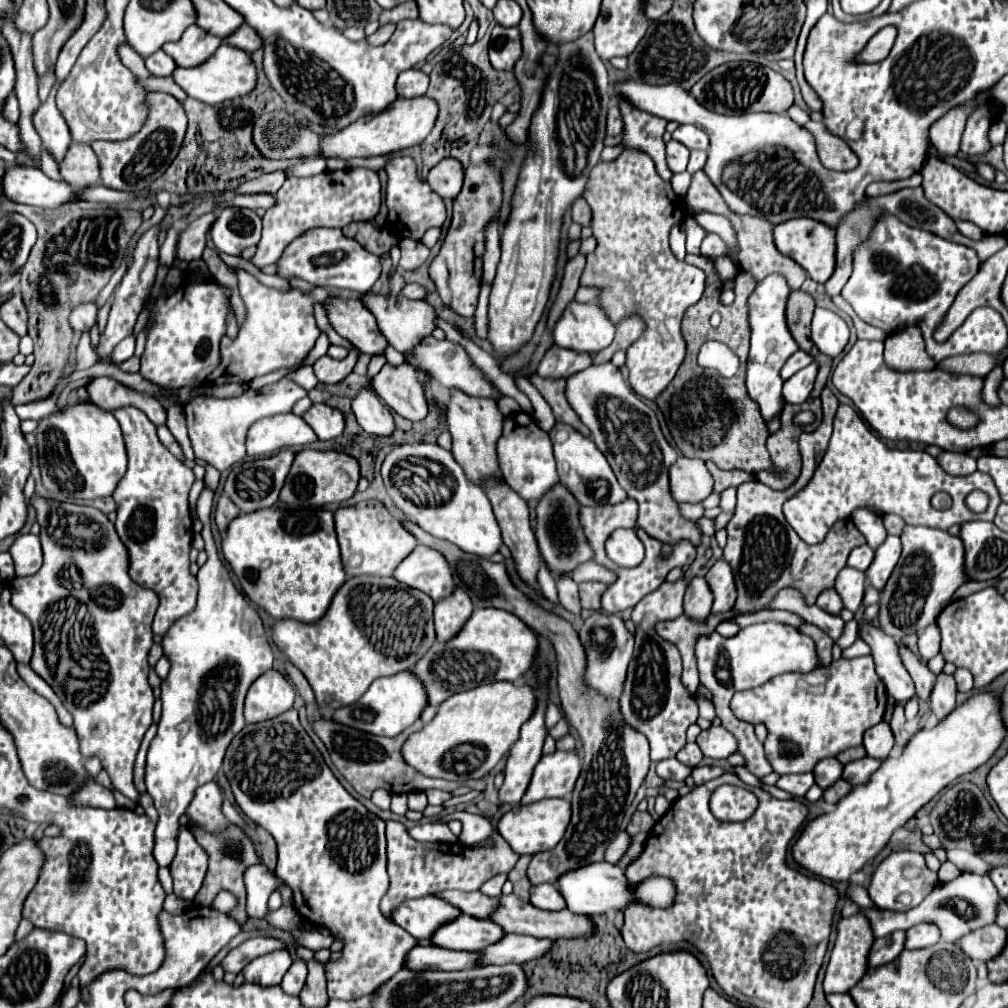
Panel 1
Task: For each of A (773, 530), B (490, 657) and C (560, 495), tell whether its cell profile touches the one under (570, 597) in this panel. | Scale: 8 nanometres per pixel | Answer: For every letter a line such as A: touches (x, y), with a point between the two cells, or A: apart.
A: apart
B: apart
C: touches (562, 574)

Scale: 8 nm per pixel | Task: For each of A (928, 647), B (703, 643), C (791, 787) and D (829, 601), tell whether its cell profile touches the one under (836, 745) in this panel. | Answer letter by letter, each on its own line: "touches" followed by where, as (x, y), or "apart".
A: apart
B: touches (761, 685)
C: touches (796, 773)
D: apart

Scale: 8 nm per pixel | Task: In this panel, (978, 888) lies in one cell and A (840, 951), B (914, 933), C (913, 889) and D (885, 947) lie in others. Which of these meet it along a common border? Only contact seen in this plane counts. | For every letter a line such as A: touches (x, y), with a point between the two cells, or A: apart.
A: touches (869, 924)
B: touches (927, 922)
C: touches (908, 909)
D: touches (890, 933)

